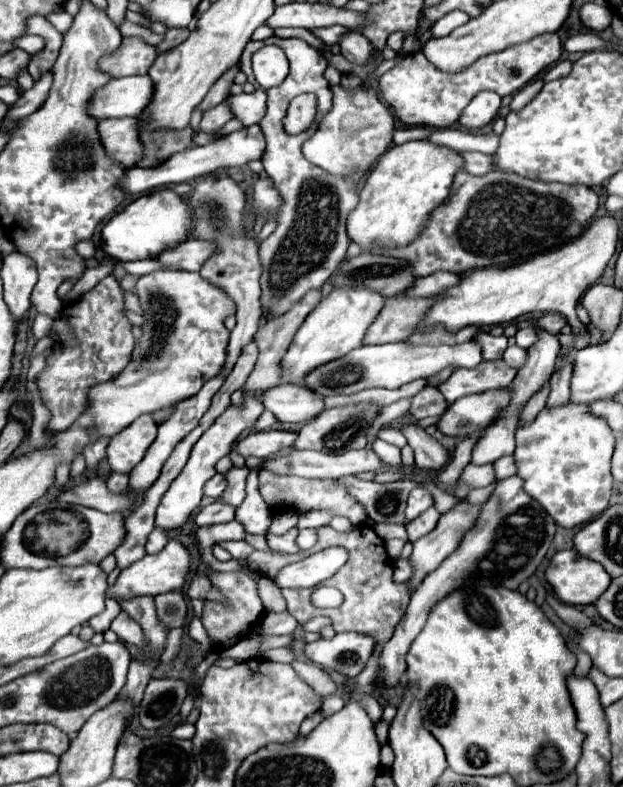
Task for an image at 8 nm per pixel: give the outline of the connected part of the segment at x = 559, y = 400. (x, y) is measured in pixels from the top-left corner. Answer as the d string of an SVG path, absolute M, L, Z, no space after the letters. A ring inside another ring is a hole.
M566 362L558 372L554 372L550 380L550 396L546 400L546 408L566 406L570 402L570 378L572 378L572 362Z

